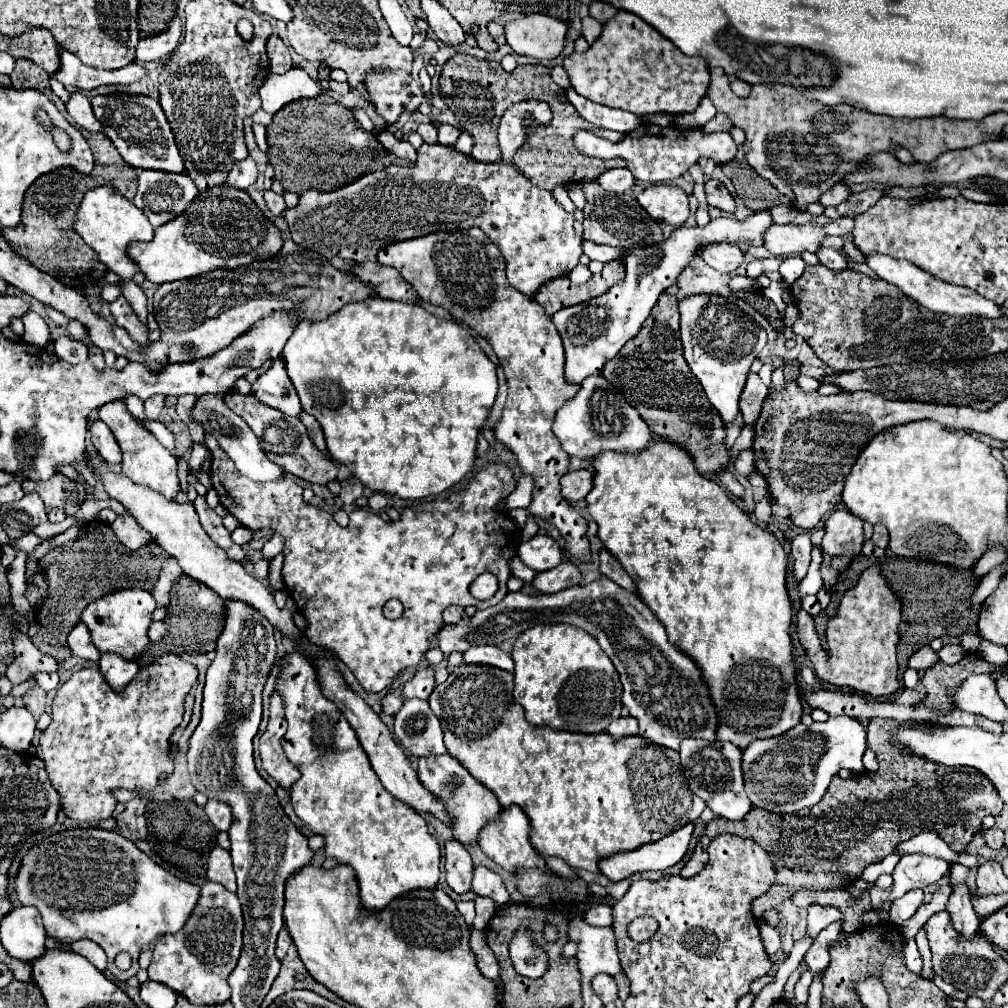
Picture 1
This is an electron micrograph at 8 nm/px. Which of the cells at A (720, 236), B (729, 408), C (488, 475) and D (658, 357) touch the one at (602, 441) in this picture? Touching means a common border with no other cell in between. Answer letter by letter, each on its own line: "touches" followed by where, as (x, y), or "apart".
A: touches (590, 375)
B: apart
C: apart
D: touches (630, 404)

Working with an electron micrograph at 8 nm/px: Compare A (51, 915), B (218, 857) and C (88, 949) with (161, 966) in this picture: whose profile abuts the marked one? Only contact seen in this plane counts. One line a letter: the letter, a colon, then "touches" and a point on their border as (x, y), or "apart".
A: touches (186, 919)
B: touches (222, 885)
C: apart

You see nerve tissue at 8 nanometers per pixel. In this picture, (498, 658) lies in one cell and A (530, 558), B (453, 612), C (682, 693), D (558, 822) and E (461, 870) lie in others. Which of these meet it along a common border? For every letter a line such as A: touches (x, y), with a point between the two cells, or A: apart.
A: apart
B: apart
C: touches (480, 644)
D: touches (490, 665)
E: apart

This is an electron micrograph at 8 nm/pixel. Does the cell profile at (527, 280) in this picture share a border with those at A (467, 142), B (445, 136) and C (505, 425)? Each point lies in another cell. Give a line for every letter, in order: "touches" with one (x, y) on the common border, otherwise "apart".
A: touches (461, 152)
B: touches (445, 145)
C: touches (466, 229)

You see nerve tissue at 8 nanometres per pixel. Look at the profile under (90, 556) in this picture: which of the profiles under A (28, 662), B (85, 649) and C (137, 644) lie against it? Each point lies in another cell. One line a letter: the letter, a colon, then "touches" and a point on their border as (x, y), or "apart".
A: touches (43, 652)
B: touches (67, 638)
C: touches (113, 592)

